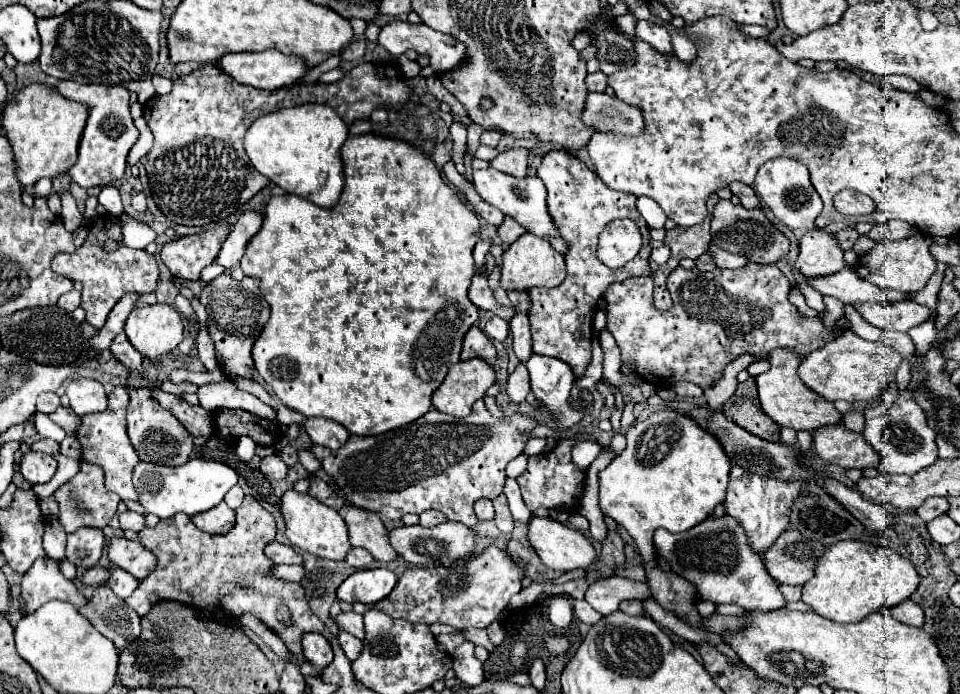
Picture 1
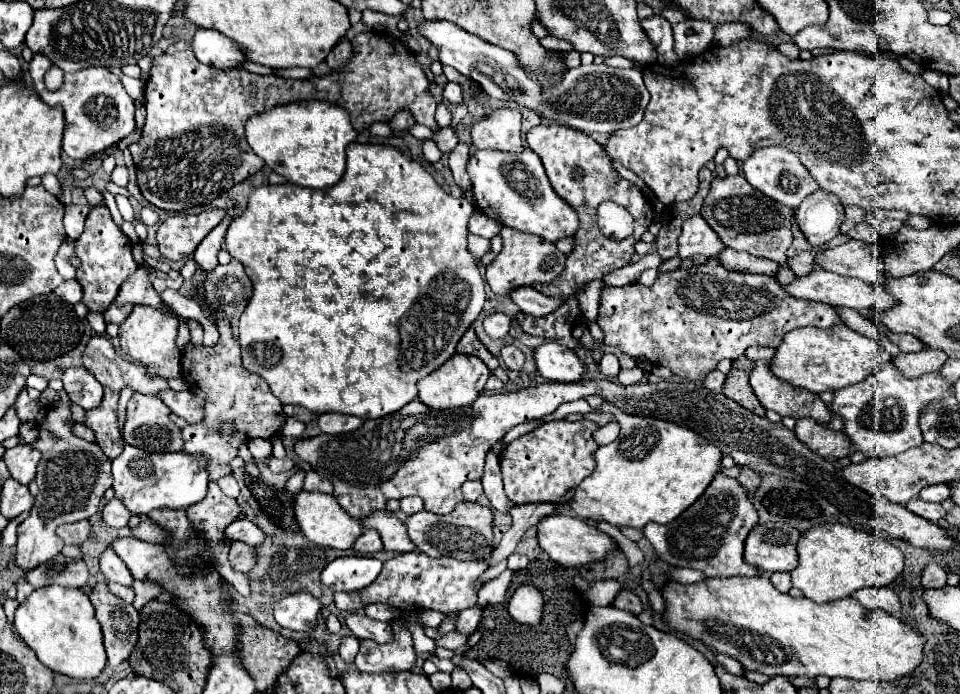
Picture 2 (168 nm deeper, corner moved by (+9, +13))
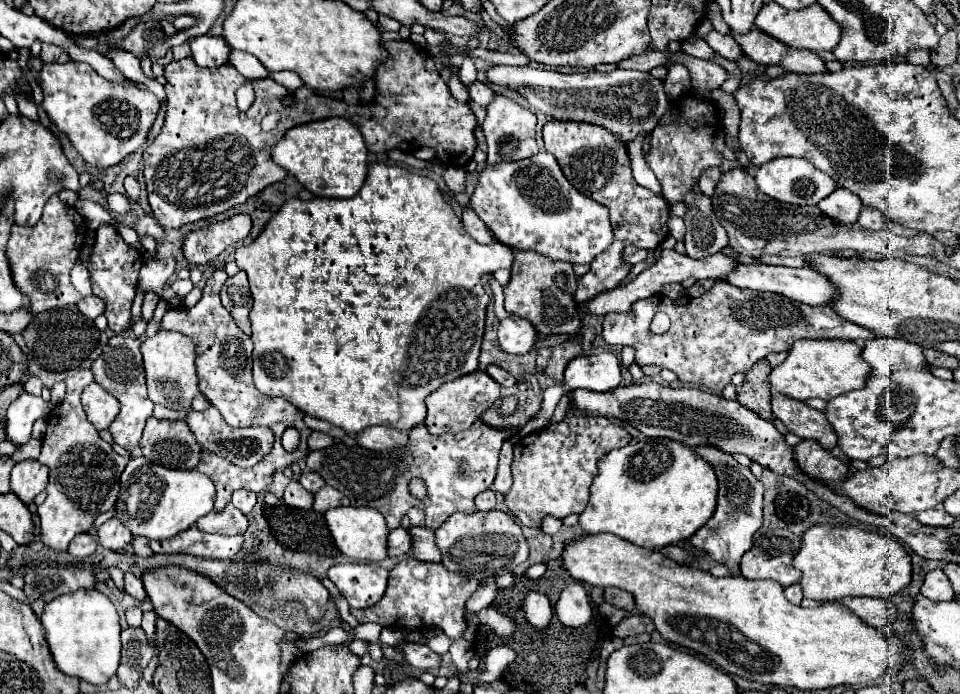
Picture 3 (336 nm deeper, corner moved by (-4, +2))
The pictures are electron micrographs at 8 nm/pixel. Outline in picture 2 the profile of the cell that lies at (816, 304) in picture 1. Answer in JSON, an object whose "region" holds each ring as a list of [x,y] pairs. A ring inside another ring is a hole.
{"region":[[[835,308],[841,316],[841,322],[845,322],[847,326],[851,326],[853,330],[861,332],[861,334],[867,334],[869,338],[879,338],[879,332],[875,330],[875,322],[865,318],[863,314],[855,312],[855,310],[849,310],[849,308]]]}

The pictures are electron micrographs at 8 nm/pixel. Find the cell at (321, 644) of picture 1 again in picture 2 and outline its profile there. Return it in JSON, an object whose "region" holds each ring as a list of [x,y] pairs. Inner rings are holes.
{"region":[[[307,592],[287,596],[273,604],[273,616],[279,626],[297,630],[301,634],[313,634],[317,628],[317,614],[321,604]]]}

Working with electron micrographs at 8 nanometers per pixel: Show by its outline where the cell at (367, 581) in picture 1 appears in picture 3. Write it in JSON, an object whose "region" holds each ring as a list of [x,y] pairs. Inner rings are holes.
{"region":[[[338,563],[328,569],[328,577],[338,587],[340,595],[354,609],[366,609],[376,605],[388,581],[388,571],[376,563],[360,565],[360,563]]]}

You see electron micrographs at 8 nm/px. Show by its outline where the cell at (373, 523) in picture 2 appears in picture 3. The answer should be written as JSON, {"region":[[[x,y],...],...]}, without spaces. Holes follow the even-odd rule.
{"region":[[[410,527],[412,533],[412,551],[418,561],[430,561],[430,563],[440,563],[442,555],[440,549],[436,547],[436,537],[432,529],[424,527]]]}

